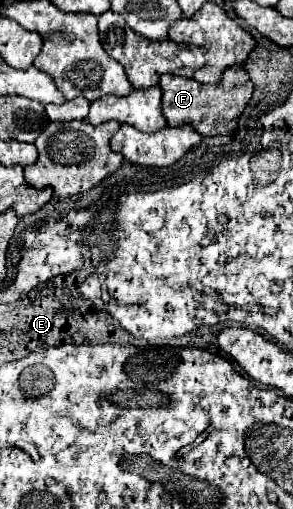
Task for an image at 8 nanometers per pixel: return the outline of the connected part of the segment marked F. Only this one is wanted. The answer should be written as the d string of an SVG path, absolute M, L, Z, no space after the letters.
M241 65L227 67L223 71L221 83L215 83L215 85L205 85L195 79L185 79L185 77L175 77L175 75L163 75L159 79L159 87L163 91L163 115L165 115L167 123L171 127L189 123L205 137L233 133L237 127L237 119L243 113L243 109L249 103L251 93L253 93L253 83Z

